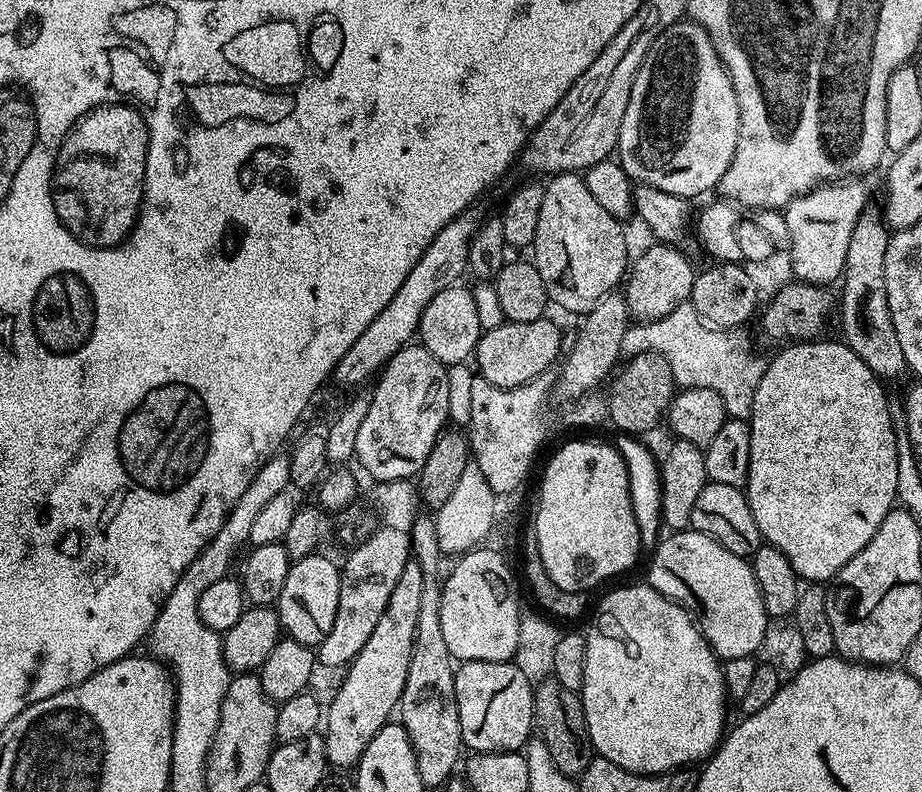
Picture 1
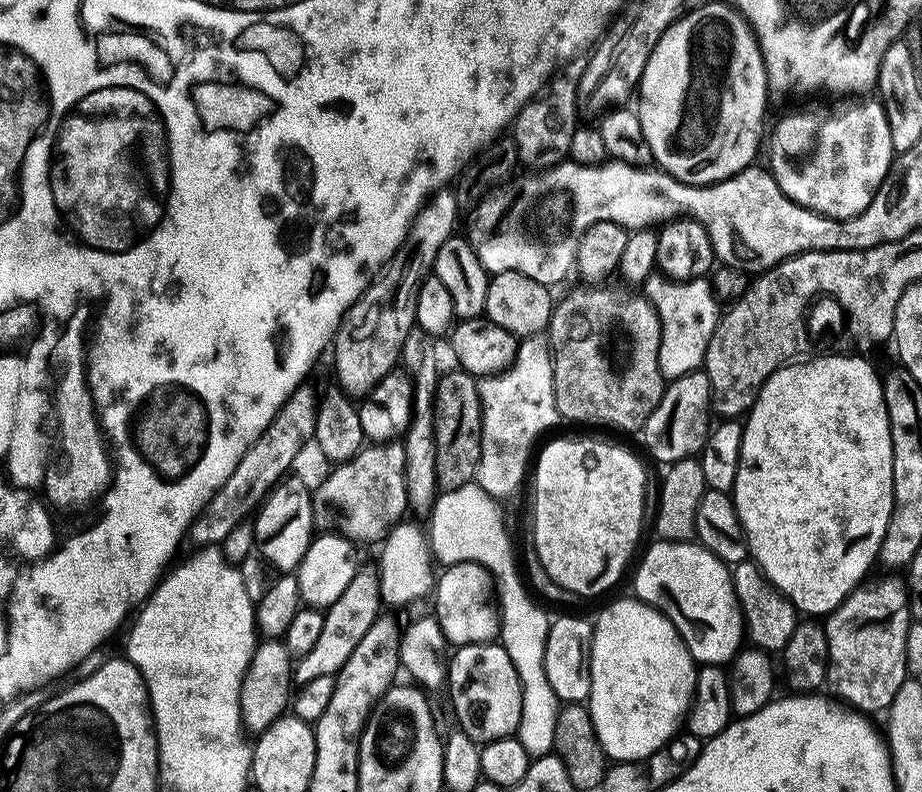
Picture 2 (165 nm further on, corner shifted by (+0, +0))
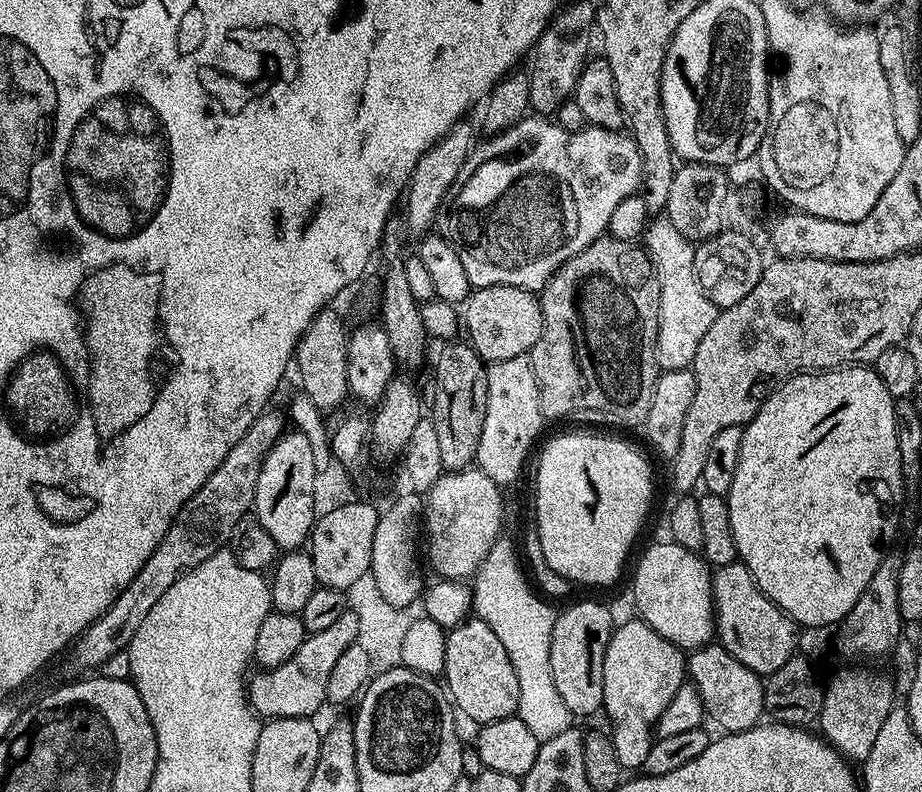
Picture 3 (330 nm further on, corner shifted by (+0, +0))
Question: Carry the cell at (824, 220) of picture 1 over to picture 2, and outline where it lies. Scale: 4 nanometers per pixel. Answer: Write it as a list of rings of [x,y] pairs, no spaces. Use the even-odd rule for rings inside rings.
[[[868,99],[860,102],[865,104],[860,104],[857,108],[846,109],[841,116],[832,116],[829,120],[822,121],[817,128],[808,116],[788,116],[777,126],[776,133],[772,136],[772,153],[768,160],[772,163],[772,177],[778,182],[782,194],[786,194],[795,204],[801,204],[804,208],[821,212],[835,220],[856,216],[866,210],[866,206],[870,206],[874,194],[892,168],[894,153],[884,108],[879,99]]]

